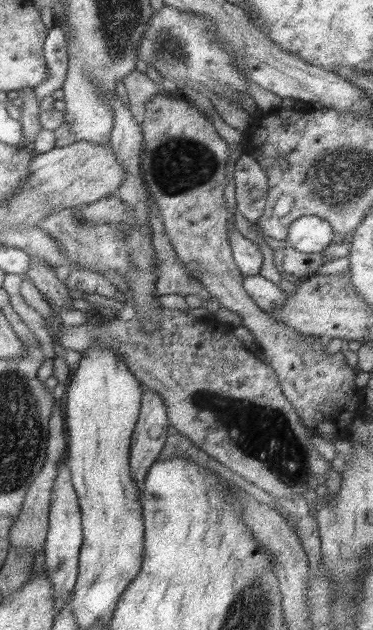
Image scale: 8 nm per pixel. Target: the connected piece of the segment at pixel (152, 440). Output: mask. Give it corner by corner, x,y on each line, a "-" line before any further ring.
142,385
136,426
129,444
129,471
135,487
142,492
148,467
158,459
164,440
172,431
160,395

